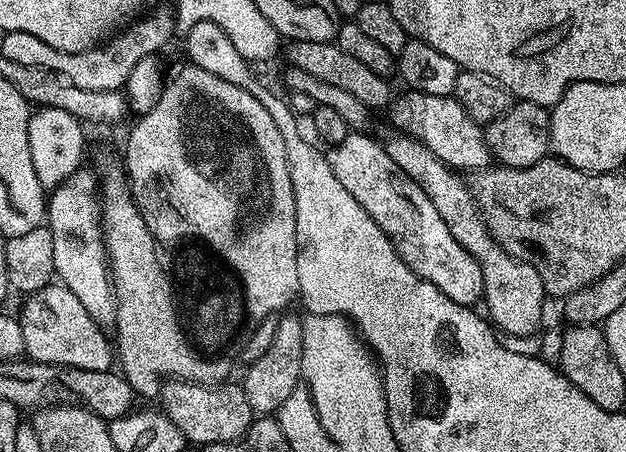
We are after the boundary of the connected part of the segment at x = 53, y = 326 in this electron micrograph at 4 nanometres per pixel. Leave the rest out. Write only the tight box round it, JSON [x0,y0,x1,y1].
[17,282,113,372]

